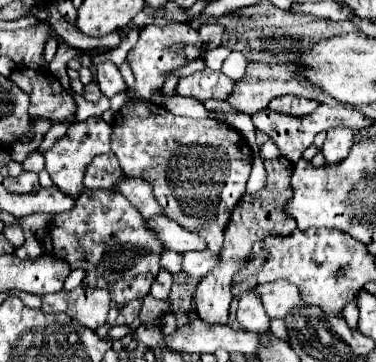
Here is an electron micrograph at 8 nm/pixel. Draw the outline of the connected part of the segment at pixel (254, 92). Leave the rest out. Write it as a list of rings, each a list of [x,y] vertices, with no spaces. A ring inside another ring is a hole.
[[[250,61],[246,65],[246,73],[244,77],[238,81],[238,89],[230,93],[230,99],[226,99],[230,103],[230,107],[234,111],[240,111],[240,113],[256,113],[256,111],[262,111],[268,107],[270,99],[278,97],[278,95],[300,95],[300,97],[308,97],[308,99],[314,99],[318,103],[324,103],[328,97],[318,91],[316,87],[312,87],[308,81],[302,81],[298,79],[296,75],[292,75],[292,67],[290,65],[270,65],[270,63],[256,63],[256,61]]]

